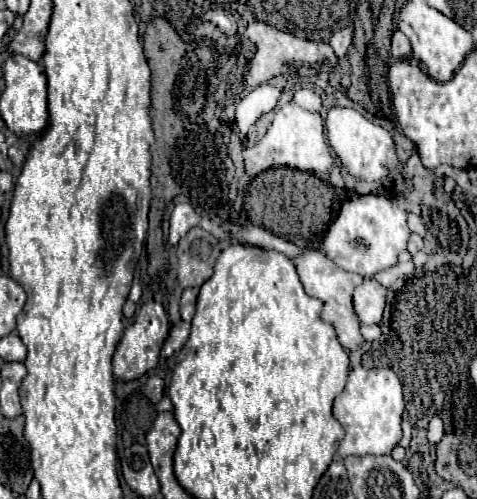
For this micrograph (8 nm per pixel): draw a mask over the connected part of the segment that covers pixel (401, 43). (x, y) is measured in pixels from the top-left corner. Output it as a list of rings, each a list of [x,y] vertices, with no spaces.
[[[395,32],[393,34],[393,46],[391,46],[391,56],[395,60],[407,60],[411,58],[411,44],[409,44],[409,38],[403,34],[403,32]]]

